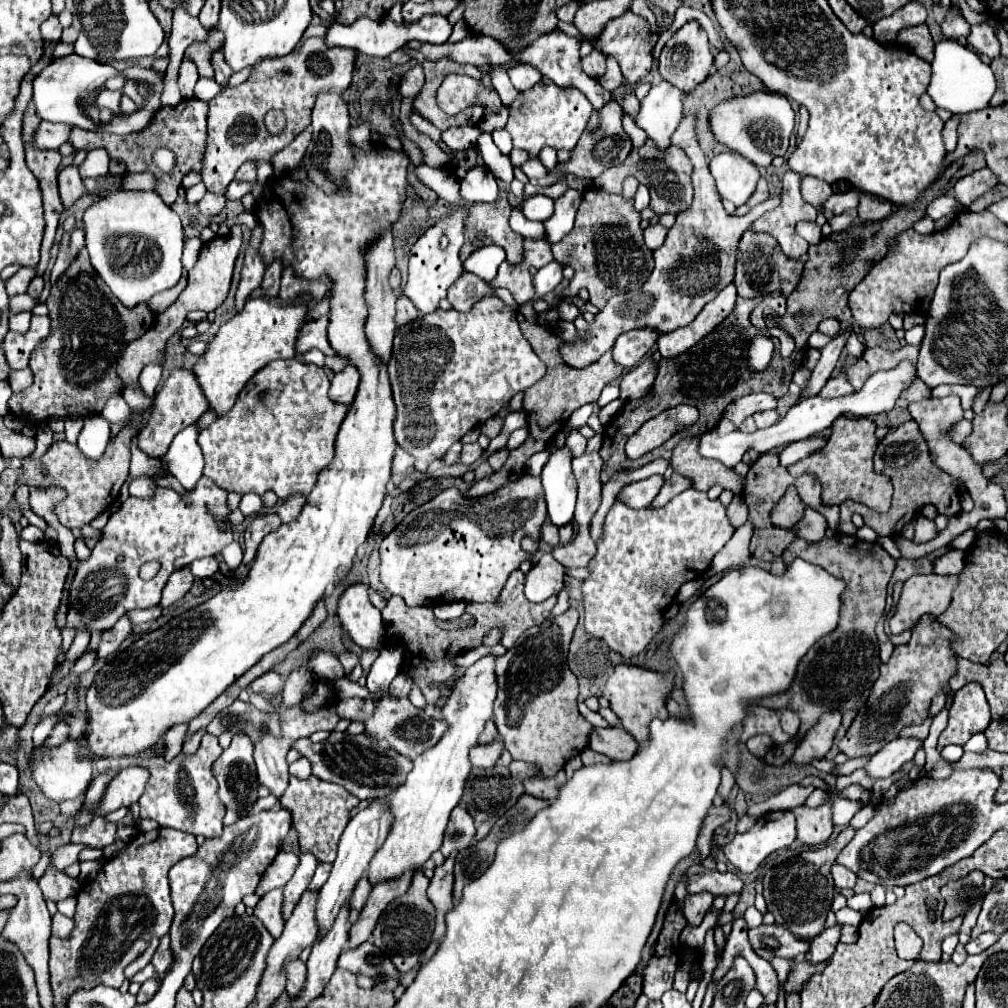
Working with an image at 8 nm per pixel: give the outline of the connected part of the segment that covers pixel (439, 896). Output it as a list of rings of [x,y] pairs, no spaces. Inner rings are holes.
[[[454,854],[442,866],[434,870],[434,878],[428,886],[428,900],[436,908],[436,928],[432,934],[434,942],[440,942],[444,936],[444,914],[452,908],[452,882],[454,882]]]

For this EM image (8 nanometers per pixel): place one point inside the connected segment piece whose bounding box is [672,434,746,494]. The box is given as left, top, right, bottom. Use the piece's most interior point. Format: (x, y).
(704, 473)

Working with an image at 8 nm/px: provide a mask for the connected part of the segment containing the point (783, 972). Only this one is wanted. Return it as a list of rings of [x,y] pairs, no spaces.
[[[775,957],[770,960],[770,964],[773,968],[775,968],[775,971],[778,976],[778,981],[780,985],[782,985],[787,980],[788,972],[790,971],[791,967],[791,961]]]

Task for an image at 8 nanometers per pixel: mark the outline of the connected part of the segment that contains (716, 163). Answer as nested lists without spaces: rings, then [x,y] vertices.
[[[736,152],[718,154],[710,162],[710,172],[716,180],[720,196],[724,200],[730,200],[734,206],[742,206],[748,202],[760,178],[756,166]]]

